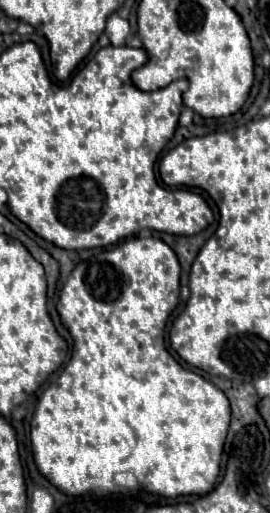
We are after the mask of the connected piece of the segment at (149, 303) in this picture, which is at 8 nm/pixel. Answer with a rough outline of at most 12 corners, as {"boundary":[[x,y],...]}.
{"boundary":[[180,263],[76,265],[74,355],[38,399],[68,495],[204,495],[230,403],[164,345]]}

